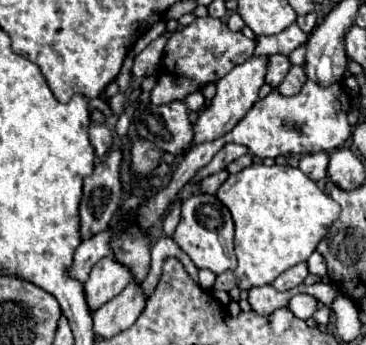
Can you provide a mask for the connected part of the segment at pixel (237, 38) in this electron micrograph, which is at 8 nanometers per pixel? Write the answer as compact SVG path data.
M194 19L190 25L176 29L166 43L162 57L162 71L166 73L158 79L158 85L152 89L152 103L162 105L176 99L184 101L188 93L200 91L208 83L218 83L220 77L224 77L234 65L240 65L250 59L252 51L254 41L246 39L242 33L232 33L220 19Z

